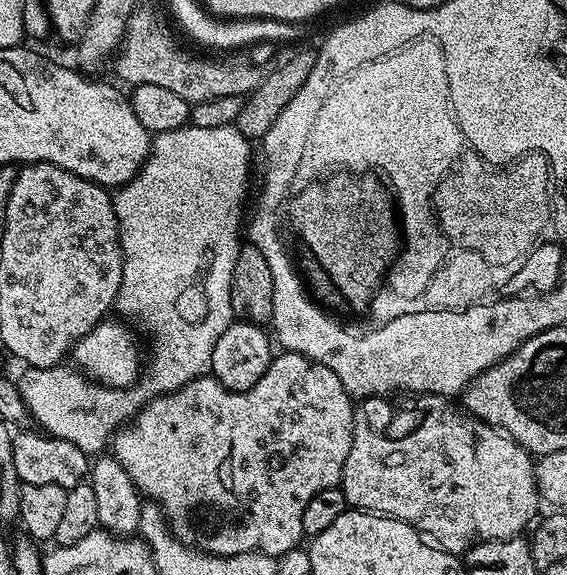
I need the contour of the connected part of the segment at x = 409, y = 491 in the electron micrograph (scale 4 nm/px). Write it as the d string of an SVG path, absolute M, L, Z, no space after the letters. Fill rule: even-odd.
M435 393L398 399L387 395L364 397L355 405L355 434L345 459L341 488L350 508L395 517L412 525L432 545L456 555L466 554L482 541L520 536L522 529L536 520L535 512L541 506L532 454L500 429L478 421L454 400Z

